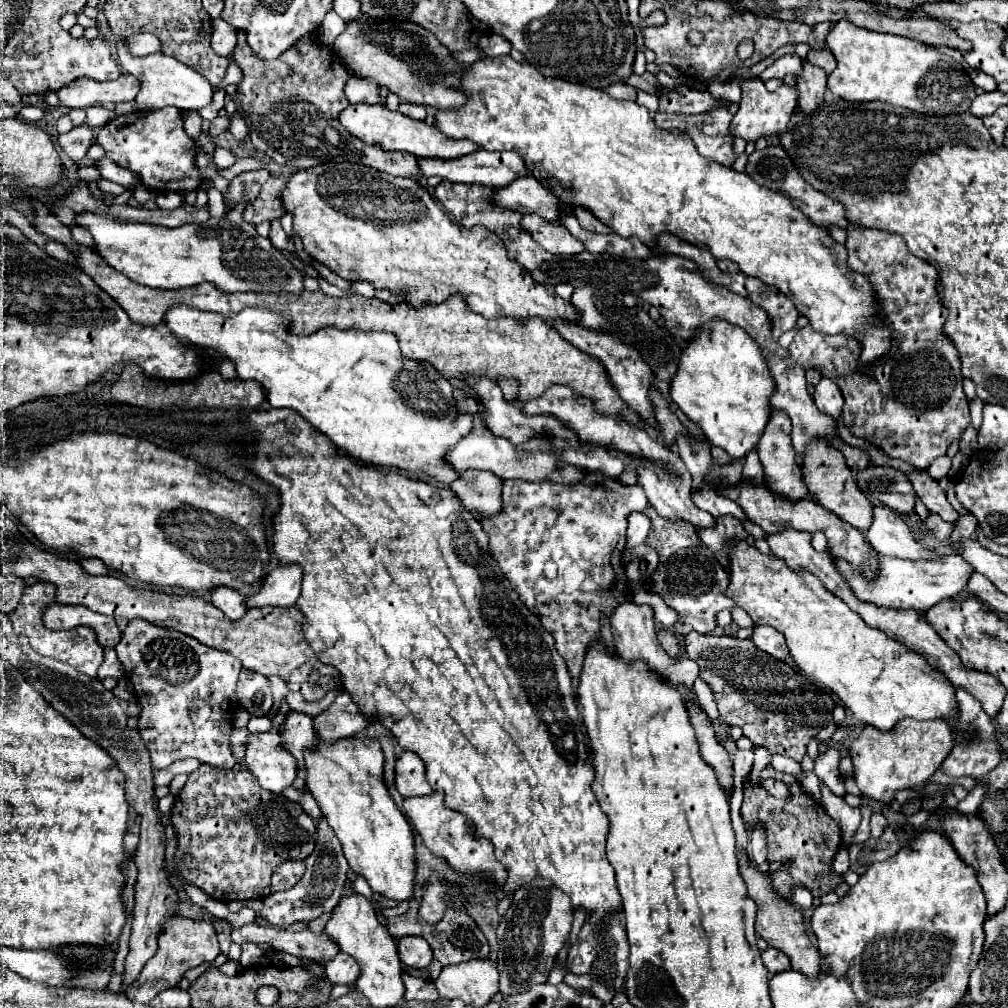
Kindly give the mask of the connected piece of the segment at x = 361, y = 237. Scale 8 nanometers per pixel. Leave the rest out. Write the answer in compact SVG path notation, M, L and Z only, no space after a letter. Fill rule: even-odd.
M328 162L298 170L288 180L282 202L286 210L294 214L294 232L302 238L306 252L346 280L366 280L374 288L388 288L394 294L402 294L404 300L414 306L424 302L444 302L452 294L462 294L468 300L468 306L484 318L510 316L524 322L538 316L546 322L580 322L580 314L572 302L558 294L550 294L550 290L536 282L530 272L508 258L506 244L500 236L484 226L464 228L458 222L454 224L432 194L426 188L420 188L418 180L388 176L386 172L376 172L362 164ZM408 216L414 216L414 220L408 222Z

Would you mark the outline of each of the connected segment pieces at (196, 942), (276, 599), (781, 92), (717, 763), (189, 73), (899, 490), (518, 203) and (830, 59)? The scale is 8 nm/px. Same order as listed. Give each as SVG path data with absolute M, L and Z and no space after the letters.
M176 914L176 916L172 916L172 920L168 920L168 928L164 928L164 932L160 932L156 954L146 962L140 976L126 990L126 996L132 1002L148 1004L154 996L158 996L158 992L176 986L182 980L182 974L186 970L196 968L204 962L212 962L218 954L220 954L220 944L218 944L216 930L214 930L212 924L194 922L190 918L184 918L184 916Z
M298 564L278 566L268 574L262 590L246 596L246 606L294 606L300 596L302 572Z
M756 78L740 80L740 84L742 84L742 100L740 100L740 110L736 112L736 116L732 120L732 134L742 136L746 142L756 142L758 138L784 132L788 128L790 114L794 112L796 104L798 104L796 88L782 84L778 90L768 92L766 86Z
M688 704L688 714L690 714L692 726L696 730L696 738L698 738L698 744L700 744L702 758L708 760L708 764L714 768L714 772L716 772L718 782L722 784L722 788L726 788L726 790L732 788L732 774L734 774L732 762L728 758L728 752L716 740L712 722L708 720L706 712L700 710L700 708L696 708L694 704Z
M120 38L120 46L116 46L116 60L126 74L132 74L140 80L142 86L140 98L136 98L140 110L158 110L164 106L174 106L182 110L200 110L202 106L208 106L212 100L210 82L204 76L200 76L196 70L188 68L186 64L178 62L172 56L164 56L162 52L150 56L132 56L128 52L124 38Z
M872 466L856 472L856 484L870 500L878 500L898 514L912 514L916 494L908 476L888 466Z
M524 176L504 188L494 188L490 200L502 208L536 214L548 222L556 222L560 216L560 200L534 176Z
M828 48L822 50L810 50L808 52L808 60L820 68L824 68L826 72L832 72L836 68L836 58L832 56L832 52Z

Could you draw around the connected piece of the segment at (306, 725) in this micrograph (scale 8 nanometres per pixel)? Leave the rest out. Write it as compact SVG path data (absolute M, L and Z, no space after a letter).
M288 710L284 724L280 726L280 736L282 736L282 746L286 748L286 752L292 752L292 756L298 762L298 776L294 780L294 788L302 790L306 784L306 772L304 772L304 752L306 750L316 750L316 734L314 734L314 724L312 718L296 712L296 710Z

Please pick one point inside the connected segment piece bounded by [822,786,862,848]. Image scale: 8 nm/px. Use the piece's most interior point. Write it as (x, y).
(848, 818)

